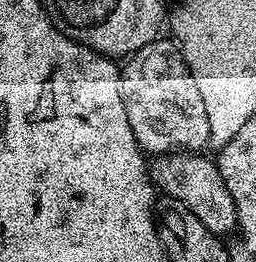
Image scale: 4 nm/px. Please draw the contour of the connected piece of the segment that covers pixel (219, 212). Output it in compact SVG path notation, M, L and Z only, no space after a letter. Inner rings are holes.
M202 152L157 155L149 163L150 178L161 193L163 190L167 194L167 199L184 204L188 212L196 215L204 223L204 228L208 228L208 232L219 236L233 235L238 229L236 200L232 200L232 192L228 192L224 176L220 176L217 161L206 156Z

